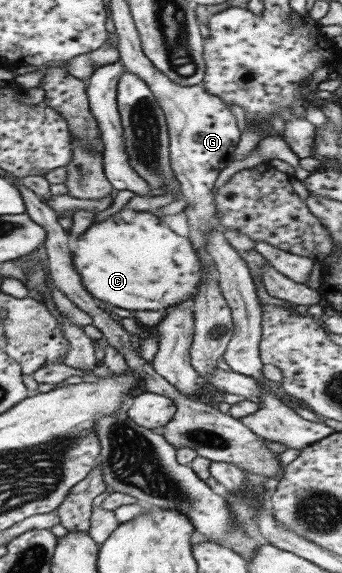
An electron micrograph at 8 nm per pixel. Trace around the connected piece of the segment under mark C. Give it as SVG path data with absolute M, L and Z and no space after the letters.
M123 206L119 211L116 211L114 215L109 216L101 223L95 222L91 224L82 234L73 237L67 234L66 244L72 253L72 266L79 277L81 278L81 283L83 287L94 297L112 305L113 307L120 307L121 309L130 309L135 311L163 311L163 309L168 309L172 305L180 305L184 309L192 311L194 303L194 295L198 290L198 282L202 280L202 265L200 259L197 257L195 248L192 243L185 237L175 234L173 231L169 230L169 227L162 222L159 218L153 215L153 212L149 211L133 211L132 209L127 209Z

